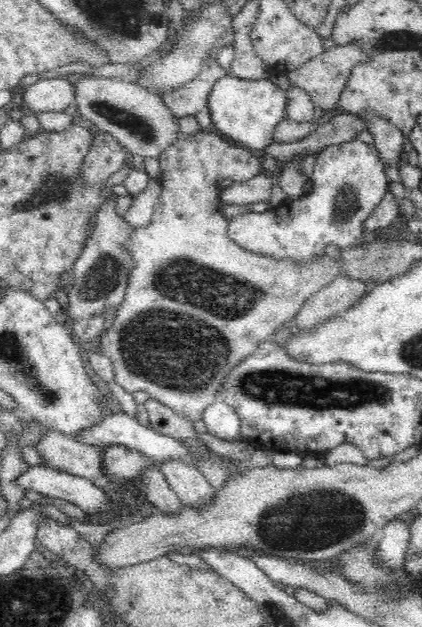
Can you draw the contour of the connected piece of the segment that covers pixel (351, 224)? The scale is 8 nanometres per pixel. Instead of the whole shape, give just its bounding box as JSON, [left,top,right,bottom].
[227,140,388,264]

